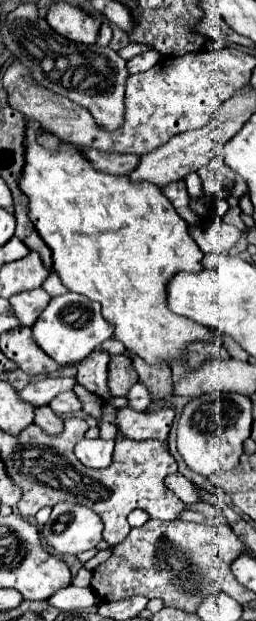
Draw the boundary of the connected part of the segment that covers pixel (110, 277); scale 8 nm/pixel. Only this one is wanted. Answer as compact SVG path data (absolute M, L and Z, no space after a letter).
M27 119L23 141L25 165L17 185L29 199L27 217L53 251L53 269L61 277L63 285L73 293L97 301L103 317L115 325L113 337L119 339L129 353L143 357L147 363L155 363L157 359L167 363L173 359L185 359L185 345L189 341L221 343L221 339L211 335L207 327L171 313L165 305L165 287L169 277L179 269L199 271L203 253L189 237L187 223L175 213L175 207L163 191L147 181L135 183L129 177L115 177L97 171L73 143L63 143L59 149L49 151L39 143L39 129L43 127L37 121Z

